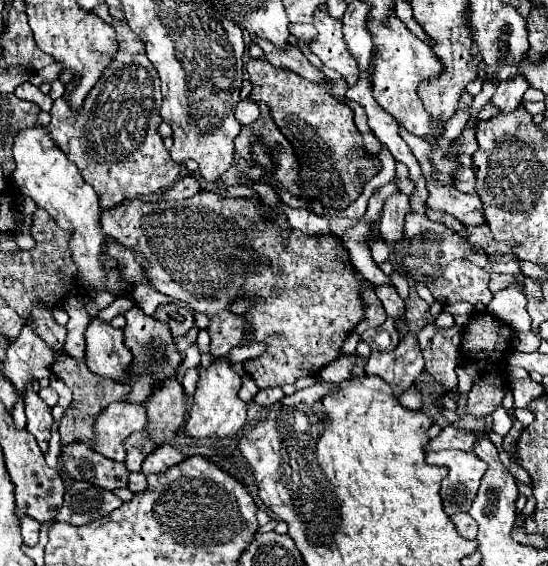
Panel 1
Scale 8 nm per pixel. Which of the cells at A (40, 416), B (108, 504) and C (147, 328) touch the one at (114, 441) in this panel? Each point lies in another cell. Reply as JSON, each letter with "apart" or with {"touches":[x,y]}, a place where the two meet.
{"A":"apart","B":"apart","C":{"touches":[134,402]}}

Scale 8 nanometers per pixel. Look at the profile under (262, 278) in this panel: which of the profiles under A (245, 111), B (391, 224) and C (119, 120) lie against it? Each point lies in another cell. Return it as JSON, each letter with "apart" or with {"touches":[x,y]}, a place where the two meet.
{"A":"apart","B":"apart","C":{"touches":[118,204]}}

